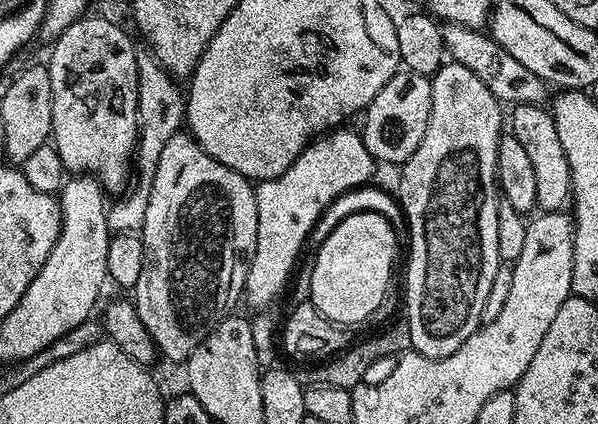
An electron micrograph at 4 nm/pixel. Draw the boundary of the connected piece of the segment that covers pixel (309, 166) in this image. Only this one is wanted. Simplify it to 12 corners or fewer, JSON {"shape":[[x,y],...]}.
{"shape":[[339,127],[254,186],[257,243],[243,300],[286,290],[328,203],[377,162]]}

